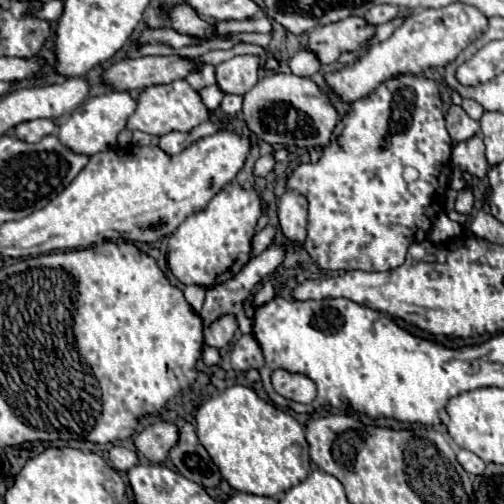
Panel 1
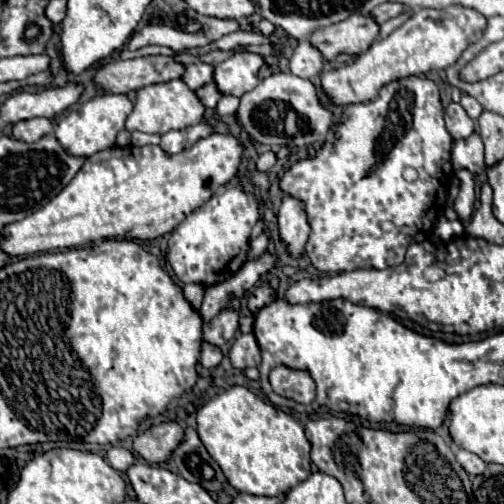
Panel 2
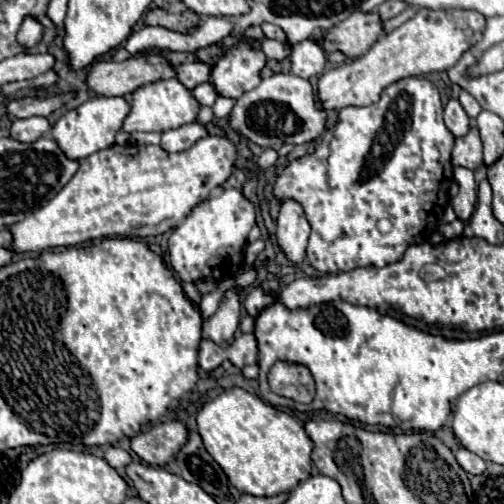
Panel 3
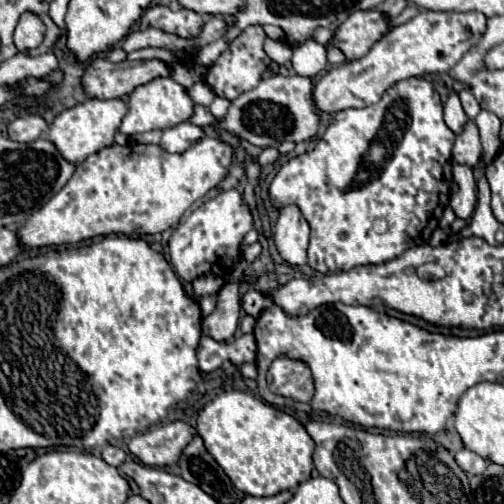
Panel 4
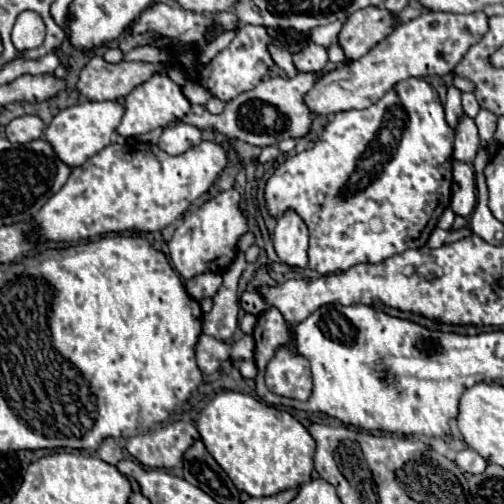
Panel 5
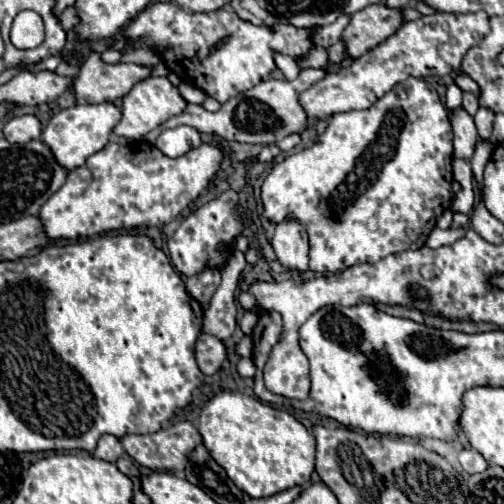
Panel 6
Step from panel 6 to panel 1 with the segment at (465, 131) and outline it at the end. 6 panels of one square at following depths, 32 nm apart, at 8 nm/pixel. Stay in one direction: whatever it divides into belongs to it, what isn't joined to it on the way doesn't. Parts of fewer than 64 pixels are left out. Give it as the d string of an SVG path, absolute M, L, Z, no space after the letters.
M472 136L464 142L458 142L452 148L452 166L458 170L466 170L470 174L476 174L478 178L484 178L488 172L488 162L484 156L484 142L480 136Z

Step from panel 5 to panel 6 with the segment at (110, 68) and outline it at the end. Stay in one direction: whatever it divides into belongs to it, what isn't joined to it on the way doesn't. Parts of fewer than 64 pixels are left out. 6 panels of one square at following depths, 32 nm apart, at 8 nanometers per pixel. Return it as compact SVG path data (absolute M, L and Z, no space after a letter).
M92 50L86 62L82 64L80 74L74 80L74 96L78 102L86 104L114 102L124 98L136 82L148 76L150 76L148 66L106 64Z

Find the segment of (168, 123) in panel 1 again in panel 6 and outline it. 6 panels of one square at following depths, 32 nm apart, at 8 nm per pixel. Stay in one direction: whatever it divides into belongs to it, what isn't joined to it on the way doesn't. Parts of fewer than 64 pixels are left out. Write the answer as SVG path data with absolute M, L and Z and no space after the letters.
M144 78L122 98L122 118L114 126L114 134L126 140L142 140L150 130L162 126L170 116L180 114L186 108L186 100L170 84L168 78Z

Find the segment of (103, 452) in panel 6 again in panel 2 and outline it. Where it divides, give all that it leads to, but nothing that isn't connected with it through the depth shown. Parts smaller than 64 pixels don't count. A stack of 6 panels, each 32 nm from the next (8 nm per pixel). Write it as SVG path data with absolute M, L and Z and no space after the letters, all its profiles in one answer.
M108 448L106 460L108 460L108 464L110 464L114 470L124 472L124 470L134 462L134 456L132 456L132 452L128 452L128 450L124 450L124 448Z

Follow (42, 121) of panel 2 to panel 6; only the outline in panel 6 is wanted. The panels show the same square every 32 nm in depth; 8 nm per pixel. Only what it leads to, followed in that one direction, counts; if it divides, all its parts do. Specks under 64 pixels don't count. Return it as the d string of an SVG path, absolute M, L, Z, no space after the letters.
M14 116L6 122L2 132L10 144L26 144L34 138L40 138L42 126L36 116Z

